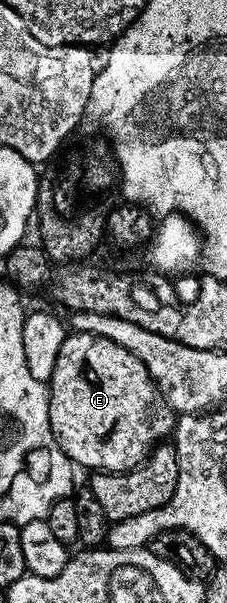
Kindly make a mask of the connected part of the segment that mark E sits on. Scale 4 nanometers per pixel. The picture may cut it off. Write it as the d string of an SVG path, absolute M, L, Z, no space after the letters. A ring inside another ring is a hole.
M66 333L47 389L49 423L56 445L69 457L70 462L78 467L90 466L88 469L93 472L135 469L148 458L154 446L164 443L175 429L174 410L165 402L164 395L153 381L143 360L109 339L93 334Z

